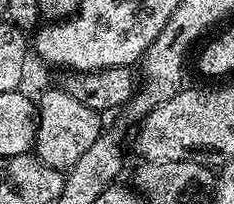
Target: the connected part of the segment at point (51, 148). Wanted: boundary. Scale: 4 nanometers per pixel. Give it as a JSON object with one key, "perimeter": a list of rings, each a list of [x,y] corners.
{"perimeter":[[[52,87],[45,90],[37,97],[34,155],[51,168],[60,171],[72,169],[77,159],[81,159],[81,155],[85,155],[85,151],[89,151],[89,147],[93,147],[95,140],[100,137],[99,117],[96,110],[73,99],[73,95],[64,89]]]}

